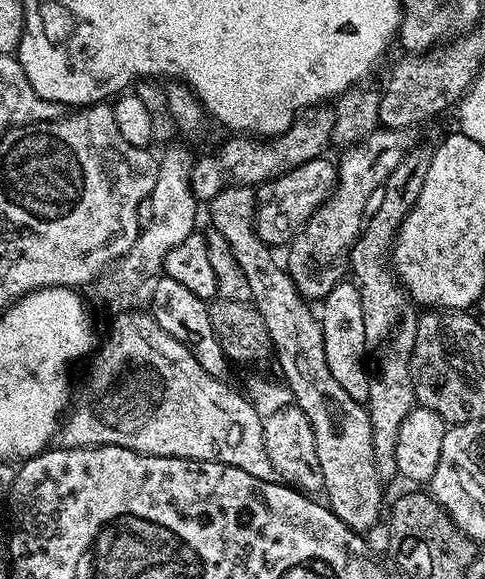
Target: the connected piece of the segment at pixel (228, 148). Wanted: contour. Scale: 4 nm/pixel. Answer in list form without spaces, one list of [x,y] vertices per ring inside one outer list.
[[[313,106],[298,115],[285,132],[269,139],[254,138],[249,134],[233,134],[229,141],[218,150],[217,156],[205,156],[196,161],[191,173],[193,194],[198,201],[210,202],[221,189],[232,182],[234,185],[258,186],[272,182],[288,169],[298,168],[308,160],[318,159],[325,147],[330,147],[333,135],[332,107]]]

